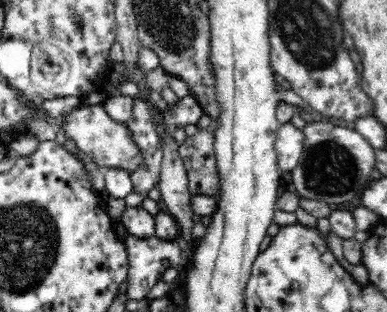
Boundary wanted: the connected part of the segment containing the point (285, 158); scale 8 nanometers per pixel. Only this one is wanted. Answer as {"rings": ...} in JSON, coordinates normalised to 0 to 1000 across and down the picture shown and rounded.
{"rings":[[[752,391],[726,397],[713,426],[708,462],[716,494],[716,526],[726,551],[752,551],[773,522],[786,481],[788,433],[783,417],[765,410]]]}

